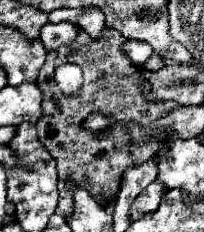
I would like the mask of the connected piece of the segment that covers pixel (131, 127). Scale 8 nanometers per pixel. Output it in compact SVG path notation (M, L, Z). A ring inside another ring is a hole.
M106 28L98 40L92 40L84 30L76 36L78 40L70 46L60 46L58 50L48 52L46 64L38 74L38 84L44 94L44 114L38 120L38 140L46 146L46 150L56 160L58 168L58 192L60 202L56 214L70 214L72 210L72 194L78 186L84 186L98 202L102 198L112 198L120 190L120 178L126 166L134 162L146 162L160 148L162 142L148 138L144 128L154 120L166 116L170 110L180 108L176 102L148 102L140 90L146 84L140 82L138 68L132 60L120 50L120 44L126 40L116 30ZM62 64L78 64L84 74L84 82L80 90L72 96L58 96L52 92L52 70ZM56 96L56 102L50 104L50 98ZM90 112L102 112L110 118L118 118L118 124L108 128L106 132L90 132L82 128L82 122Z

